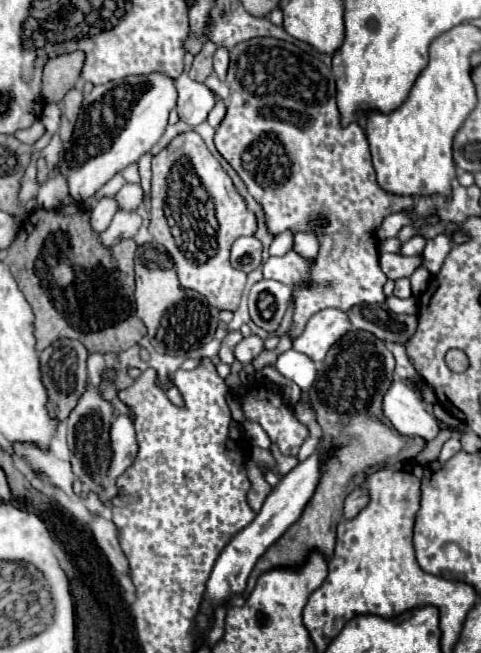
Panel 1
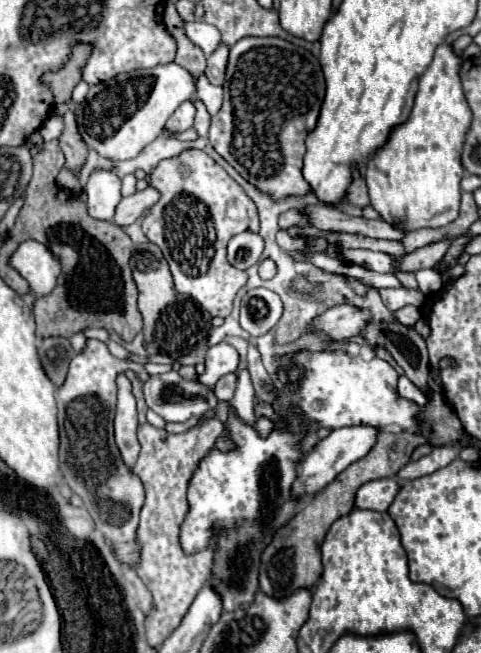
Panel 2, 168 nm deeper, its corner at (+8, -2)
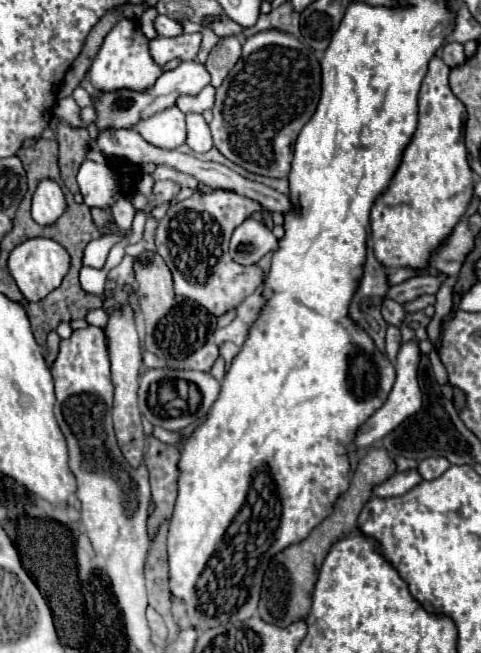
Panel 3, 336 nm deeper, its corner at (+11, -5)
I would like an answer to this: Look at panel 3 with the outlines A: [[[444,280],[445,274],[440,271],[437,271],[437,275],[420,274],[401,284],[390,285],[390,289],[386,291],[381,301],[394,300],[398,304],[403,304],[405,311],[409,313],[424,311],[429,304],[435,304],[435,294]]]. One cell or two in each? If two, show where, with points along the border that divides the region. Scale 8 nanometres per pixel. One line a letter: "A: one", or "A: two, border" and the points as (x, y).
A: two, border (434, 295), (423, 294), (403, 304)

